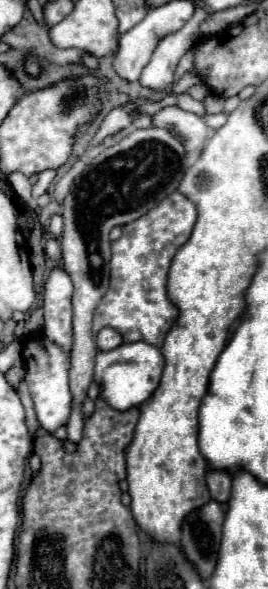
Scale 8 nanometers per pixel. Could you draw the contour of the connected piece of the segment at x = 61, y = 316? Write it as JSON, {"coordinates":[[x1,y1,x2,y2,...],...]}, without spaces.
{"coordinates":[[53,268,49,280,45,282,45,292,43,292,43,310,45,310,43,336,49,342,57,344,67,354,73,348,71,294,73,294,73,284,69,280,69,274,63,268]]}

